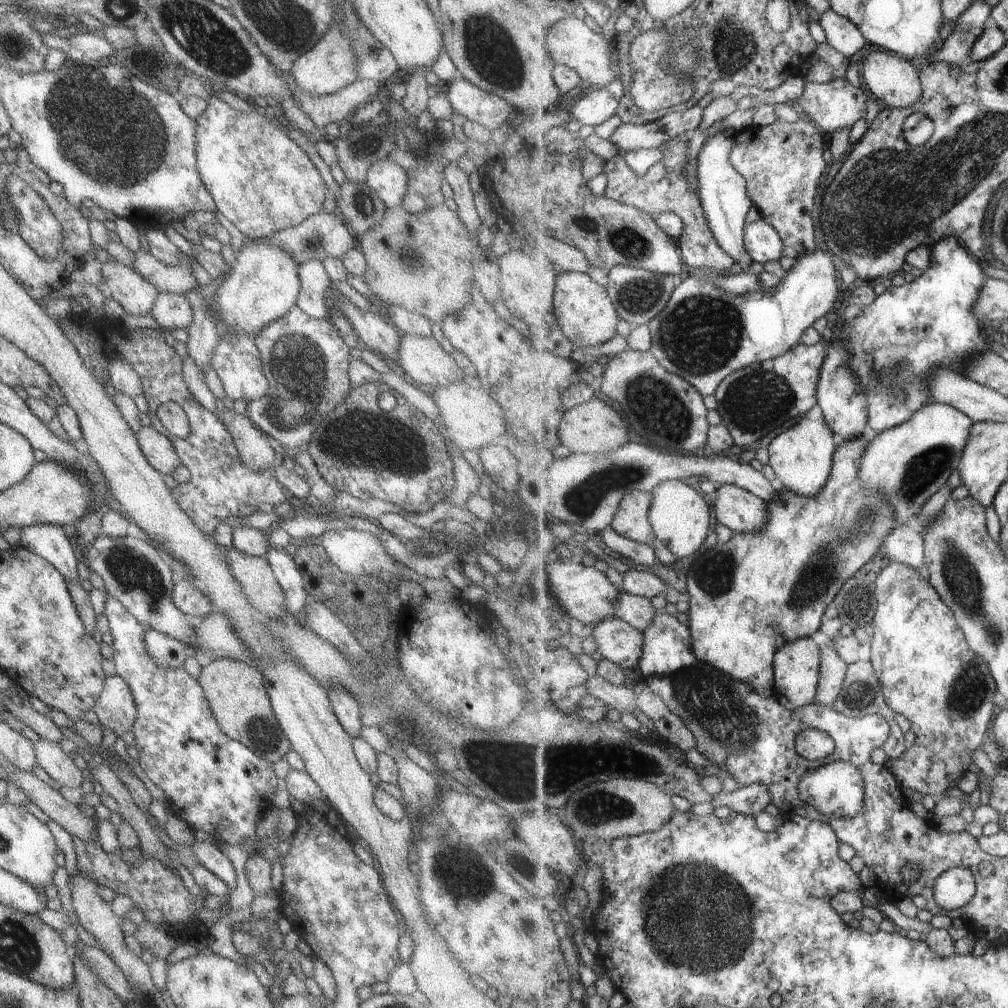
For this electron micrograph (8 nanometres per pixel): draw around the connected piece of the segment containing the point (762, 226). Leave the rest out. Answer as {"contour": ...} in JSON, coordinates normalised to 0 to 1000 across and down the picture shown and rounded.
{"contour":[[[757,214],[746,221],[741,221],[738,228],[739,246],[749,260],[759,262],[765,258],[777,256],[777,237],[767,223]]]}

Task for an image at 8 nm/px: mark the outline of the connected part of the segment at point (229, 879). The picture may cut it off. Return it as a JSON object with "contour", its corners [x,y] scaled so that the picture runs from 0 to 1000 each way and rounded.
{"contour":[[[190,834],[189,843],[193,851],[195,851],[197,858],[207,863],[210,868],[218,871],[226,879],[227,883],[233,880],[231,859],[223,848],[217,845],[213,837]]]}

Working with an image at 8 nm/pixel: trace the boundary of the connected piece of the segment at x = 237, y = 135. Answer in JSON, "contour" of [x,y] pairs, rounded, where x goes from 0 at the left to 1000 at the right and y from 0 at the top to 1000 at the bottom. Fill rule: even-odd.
{"contour":[[[208,95],[204,100],[205,103],[201,108],[201,111],[192,119],[193,163],[194,169],[198,175],[199,183],[211,197],[215,210],[217,210],[221,216],[225,216],[225,218],[227,218],[227,220],[229,220],[229,222],[231,222],[231,224],[233,224],[243,236],[259,237],[265,233],[271,232],[273,229],[293,224],[295,221],[303,218],[306,214],[315,211],[318,208],[318,202],[321,200],[322,194],[326,193],[326,188],[303,151],[295,145],[291,139],[285,136],[283,129],[281,130],[277,125],[275,126],[275,118],[269,119],[265,115],[260,115],[259,109],[254,107],[252,108],[252,111],[247,112],[235,110],[234,108],[227,106],[224,101],[212,95]]]}

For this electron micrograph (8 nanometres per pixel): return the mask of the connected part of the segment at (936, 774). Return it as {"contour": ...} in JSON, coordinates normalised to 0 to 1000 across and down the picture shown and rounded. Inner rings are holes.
{"contour":[[[883,557],[883,559],[874,566],[869,577],[869,610],[864,617],[866,628],[864,628],[864,656],[867,659],[870,671],[872,672],[876,688],[879,695],[887,706],[894,707],[905,718],[907,726],[908,738],[901,742],[890,754],[880,754],[879,761],[889,770],[889,773],[895,778],[896,782],[904,782],[917,788],[924,788],[928,794],[934,794],[938,791],[930,791],[930,788],[938,788],[939,782],[943,782],[943,778],[947,774],[951,774],[959,762],[962,762],[966,756],[964,748],[973,742],[975,737],[981,730],[979,722],[986,716],[985,710],[990,707],[991,701],[987,699],[987,688],[990,687],[987,672],[983,667],[982,661],[965,645],[964,640],[960,638],[956,627],[953,625],[949,617],[945,604],[935,594],[933,587],[920,575],[909,563],[893,559]]]}

